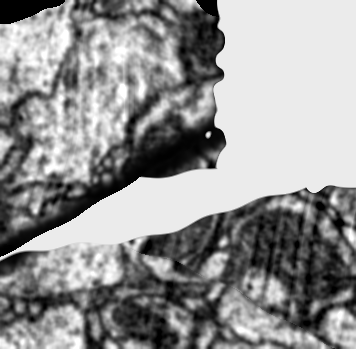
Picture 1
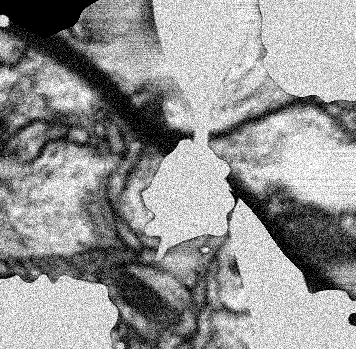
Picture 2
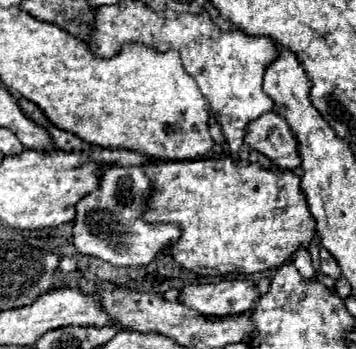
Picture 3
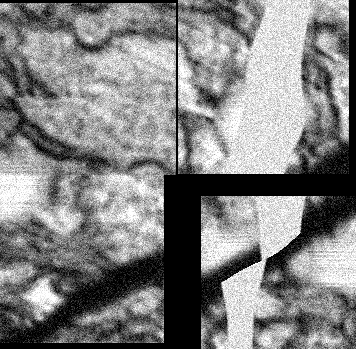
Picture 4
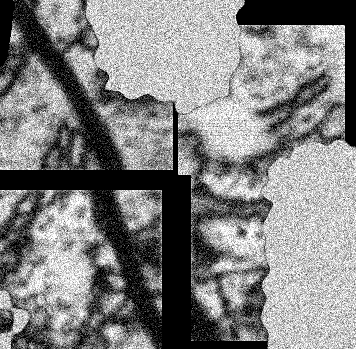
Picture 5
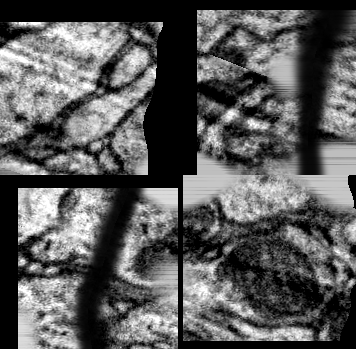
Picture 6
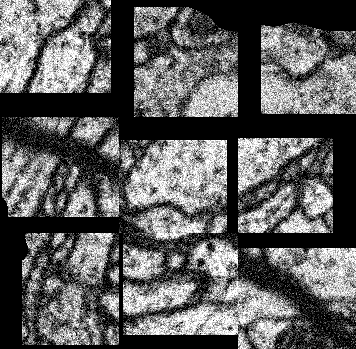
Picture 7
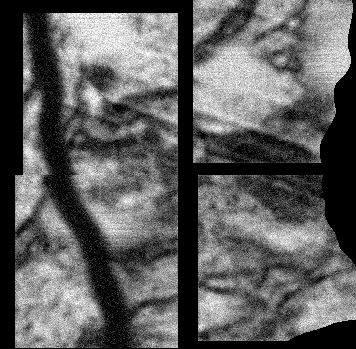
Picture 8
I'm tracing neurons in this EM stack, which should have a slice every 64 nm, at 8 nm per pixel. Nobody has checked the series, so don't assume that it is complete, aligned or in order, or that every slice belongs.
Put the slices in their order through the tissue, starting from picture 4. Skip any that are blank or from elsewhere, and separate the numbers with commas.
4, 7, 5, 3, 8, 6, 1, 2

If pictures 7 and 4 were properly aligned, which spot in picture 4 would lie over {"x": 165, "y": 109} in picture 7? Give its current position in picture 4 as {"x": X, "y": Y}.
{"x": 224, "y": 86}

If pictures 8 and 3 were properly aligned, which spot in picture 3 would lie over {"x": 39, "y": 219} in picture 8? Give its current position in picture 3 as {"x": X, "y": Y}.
{"x": 320, "y": 252}

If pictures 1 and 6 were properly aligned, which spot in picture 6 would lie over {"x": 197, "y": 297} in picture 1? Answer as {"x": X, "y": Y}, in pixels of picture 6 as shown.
{"x": 135, "y": 303}

